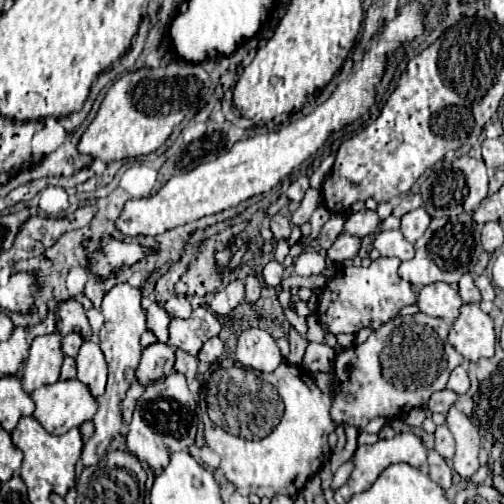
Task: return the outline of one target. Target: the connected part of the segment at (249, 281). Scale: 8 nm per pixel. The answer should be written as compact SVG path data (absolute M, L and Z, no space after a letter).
M248 275L248 277L246 277L246 293L244 293L246 303L254 305L254 303L260 299L260 289L262 289L260 281L258 281L254 275Z

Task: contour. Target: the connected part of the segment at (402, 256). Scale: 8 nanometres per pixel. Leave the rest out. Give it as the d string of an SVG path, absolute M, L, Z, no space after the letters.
M400 231L378 233L374 239L374 249L378 249L382 257L398 257L400 261L414 257L414 245L408 243Z

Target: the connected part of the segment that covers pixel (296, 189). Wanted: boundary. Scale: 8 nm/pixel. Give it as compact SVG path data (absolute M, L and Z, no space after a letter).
M302 175L300 179L296 179L290 187L288 187L288 191L286 191L286 195L288 195L288 199L290 201L294 201L294 203L300 203L302 199L304 199L304 195L306 195L306 191L308 191L308 177L306 175Z

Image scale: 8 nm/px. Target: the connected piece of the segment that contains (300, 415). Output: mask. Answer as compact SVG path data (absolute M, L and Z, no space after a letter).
M280 363L280 367L274 373L268 373L262 379L272 383L284 401L286 411L280 425L268 437L258 441L246 441L242 437L234 437L210 421L206 393L203 390L199 396L199 408L204 424L205 443L214 453L220 455L222 459L220 469L224 471L226 479L236 487L240 495L258 495L272 499L274 495L282 493L288 497L296 497L304 489L306 481L320 471L330 451L328 435L336 429L330 417L332 397L328 393L322 393L312 375L298 365Z

